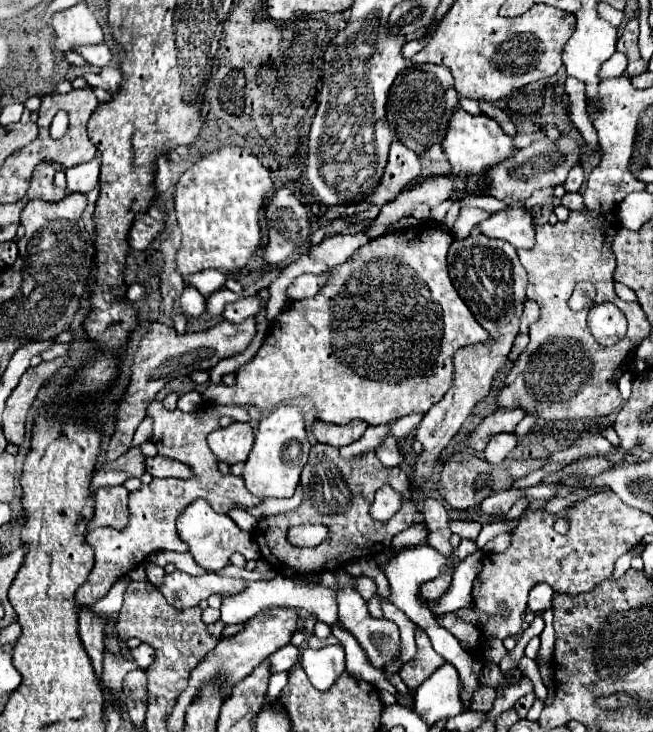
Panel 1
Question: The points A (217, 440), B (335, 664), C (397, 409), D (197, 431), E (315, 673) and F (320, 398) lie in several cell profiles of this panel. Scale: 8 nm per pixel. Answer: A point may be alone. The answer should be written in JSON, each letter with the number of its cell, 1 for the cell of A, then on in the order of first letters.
{"A":1,"B":2,"C":3,"D":4,"E":2,"F":3}

